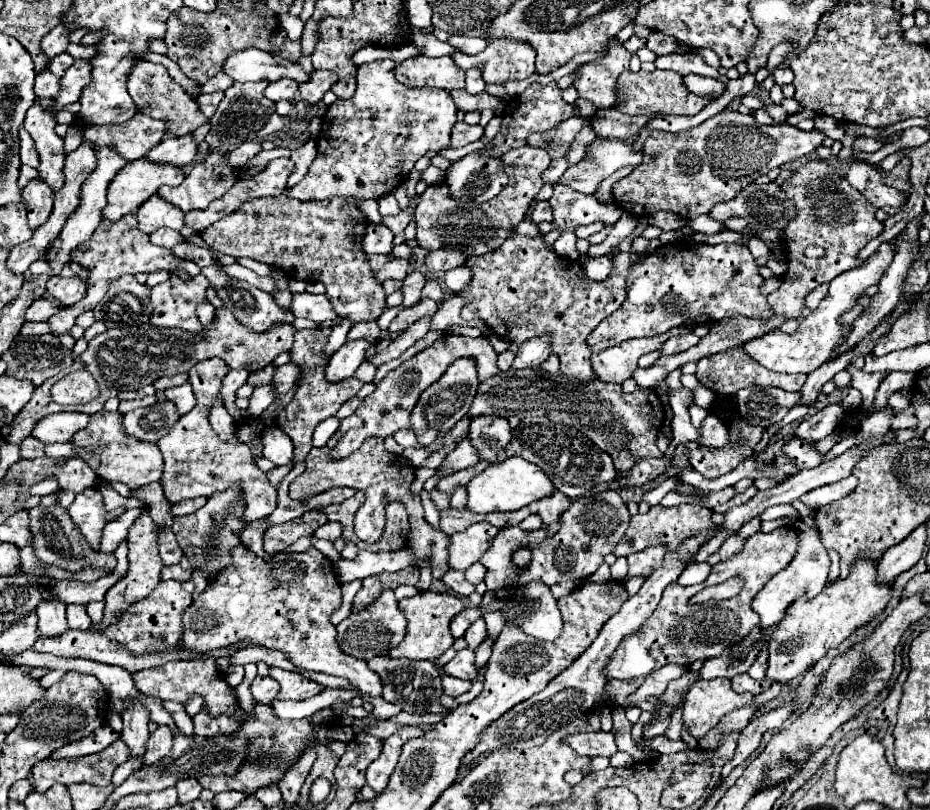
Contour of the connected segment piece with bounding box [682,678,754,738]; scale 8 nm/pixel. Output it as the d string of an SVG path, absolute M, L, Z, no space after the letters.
M728 678L698 680L686 696L682 720L694 738L702 738L706 736L706 732L716 728L724 714L742 708L752 700L754 696L750 696L748 692L734 692Z

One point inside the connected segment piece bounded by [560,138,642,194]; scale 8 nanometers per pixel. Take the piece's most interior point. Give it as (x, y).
(605, 155)

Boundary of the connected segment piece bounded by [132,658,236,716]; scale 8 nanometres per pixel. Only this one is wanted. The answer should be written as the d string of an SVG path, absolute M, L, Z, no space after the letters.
M198 658L198 660L178 660L168 662L162 668L142 670L132 676L134 686L148 696L156 696L160 700L174 700L174 702L186 702L192 694L200 694L204 698L204 706L210 708L212 716L218 716L218 712L226 712L230 704L234 704L234 690L226 682L226 676L216 668L214 658Z

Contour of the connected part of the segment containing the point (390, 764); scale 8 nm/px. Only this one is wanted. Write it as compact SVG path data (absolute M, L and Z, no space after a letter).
M400 726L396 734L392 734L386 742L384 742L384 748L382 748L382 754L378 760L374 760L374 764L370 764L368 772L366 772L366 780L368 780L368 786L374 788L374 792L382 792L382 788L386 788L392 772L394 772L394 766L398 762L398 756L400 756L400 748L412 740L412 738L420 738L424 734L424 730L420 728L412 728L412 726Z

